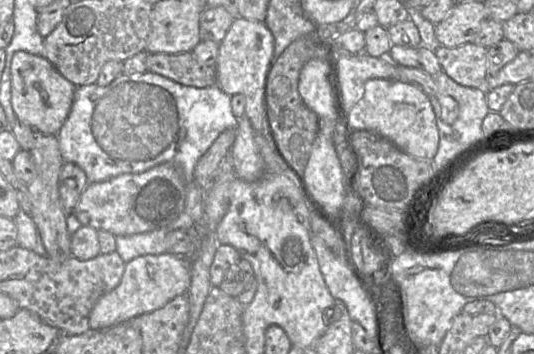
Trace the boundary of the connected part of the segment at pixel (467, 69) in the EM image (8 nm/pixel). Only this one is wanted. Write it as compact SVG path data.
M473 42L447 48L439 46L435 54L442 71L456 83L484 88L487 77L487 48Z

